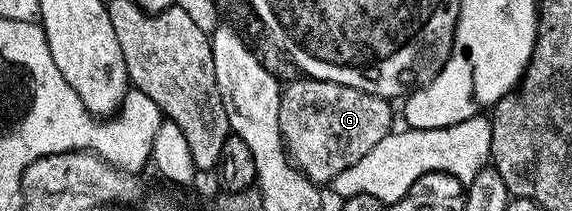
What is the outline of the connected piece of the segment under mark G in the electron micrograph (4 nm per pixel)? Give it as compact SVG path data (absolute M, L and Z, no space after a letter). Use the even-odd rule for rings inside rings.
M303 76L282 89L279 126L288 157L305 177L319 186L357 166L372 148L392 133L393 112L388 99L375 98L349 85Z

